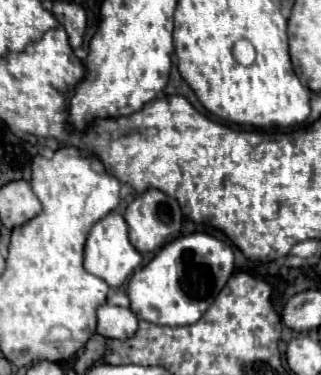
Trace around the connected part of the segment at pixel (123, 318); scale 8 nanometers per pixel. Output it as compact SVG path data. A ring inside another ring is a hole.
M104 303L100 305L100 309L96 309L96 317L98 317L96 333L108 339L128 339L138 329L136 315L126 307Z

